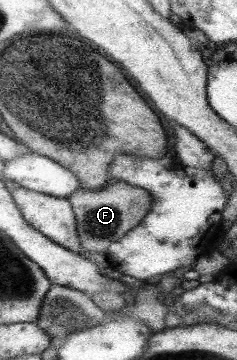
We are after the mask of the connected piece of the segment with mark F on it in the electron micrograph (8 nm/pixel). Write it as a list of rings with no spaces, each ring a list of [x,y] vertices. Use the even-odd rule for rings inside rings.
[[[111,182],[99,190],[75,189],[66,199],[75,217],[81,256],[89,260],[90,254],[106,253],[107,246],[117,242],[127,231],[137,226],[151,206],[151,195],[147,190],[123,182]]]

